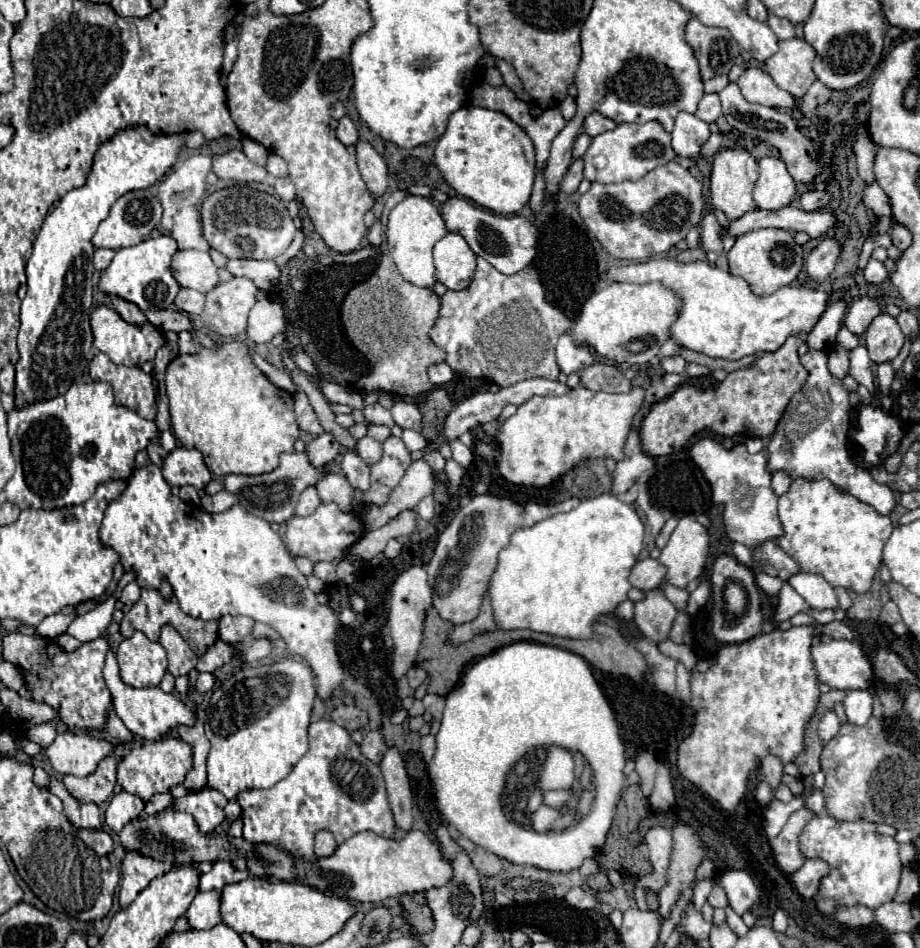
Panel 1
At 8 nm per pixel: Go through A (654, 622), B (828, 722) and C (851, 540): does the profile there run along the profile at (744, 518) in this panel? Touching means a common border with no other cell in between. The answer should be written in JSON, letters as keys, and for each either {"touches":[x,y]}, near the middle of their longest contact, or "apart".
{"A":"apart","B":"apart","C":{"touches":[779,520]}}

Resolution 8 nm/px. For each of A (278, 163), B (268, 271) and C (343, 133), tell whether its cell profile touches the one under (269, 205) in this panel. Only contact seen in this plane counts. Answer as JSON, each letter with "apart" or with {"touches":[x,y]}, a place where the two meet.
{"A":"apart","B":{"touches":[250,258]},"C":"apart"}

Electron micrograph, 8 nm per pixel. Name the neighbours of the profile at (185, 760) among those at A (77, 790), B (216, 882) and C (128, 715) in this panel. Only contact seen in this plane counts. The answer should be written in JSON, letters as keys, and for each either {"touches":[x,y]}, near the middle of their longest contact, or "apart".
{"A":{"touches":[116,770]},"B":"apart","C":{"touches":[155,739]}}

